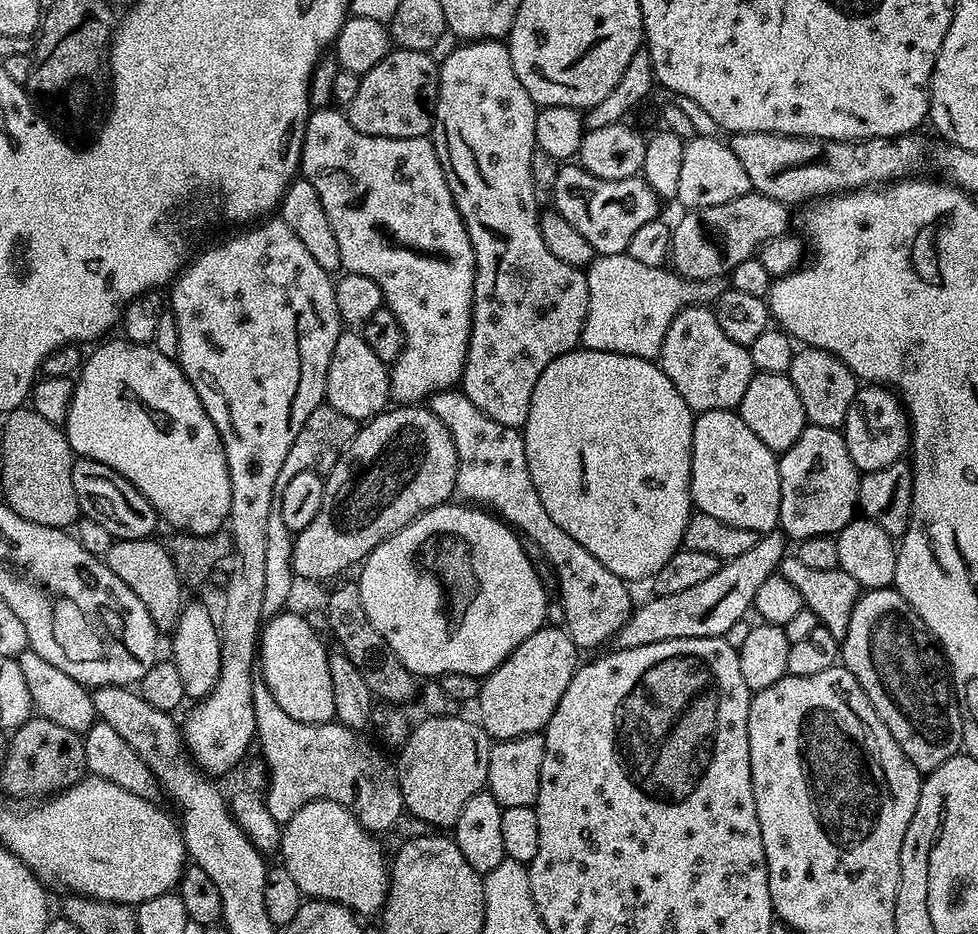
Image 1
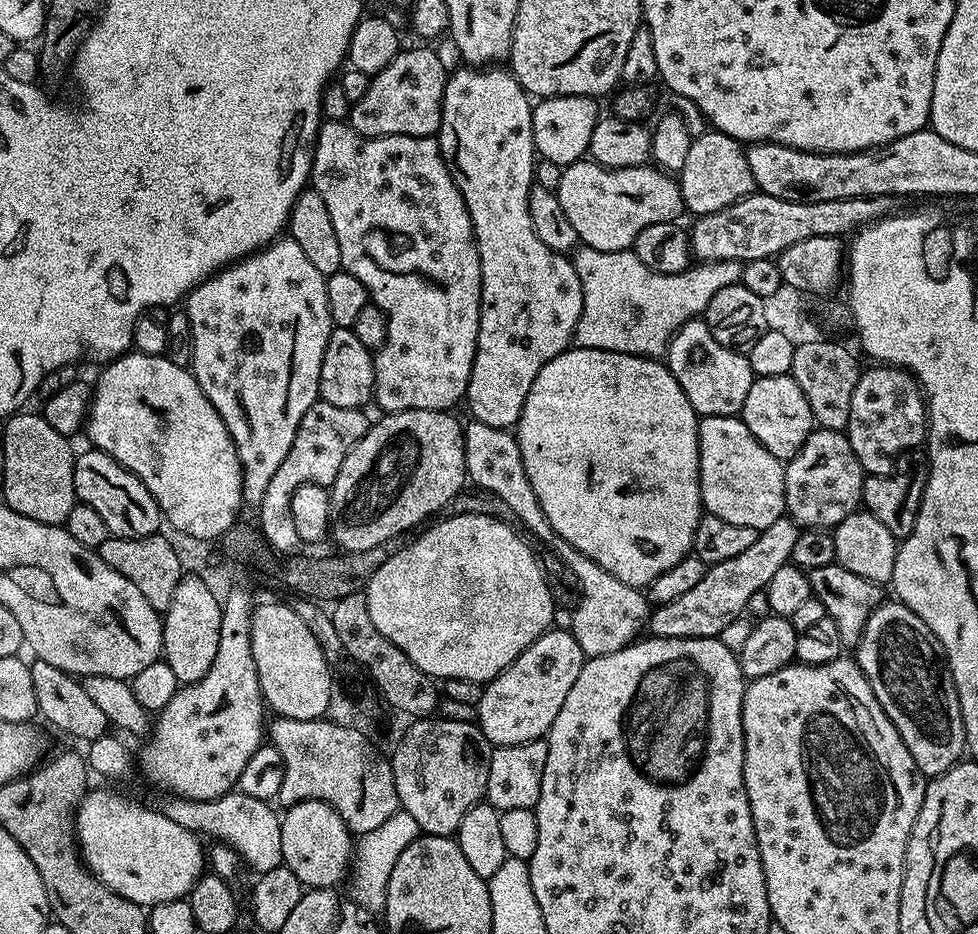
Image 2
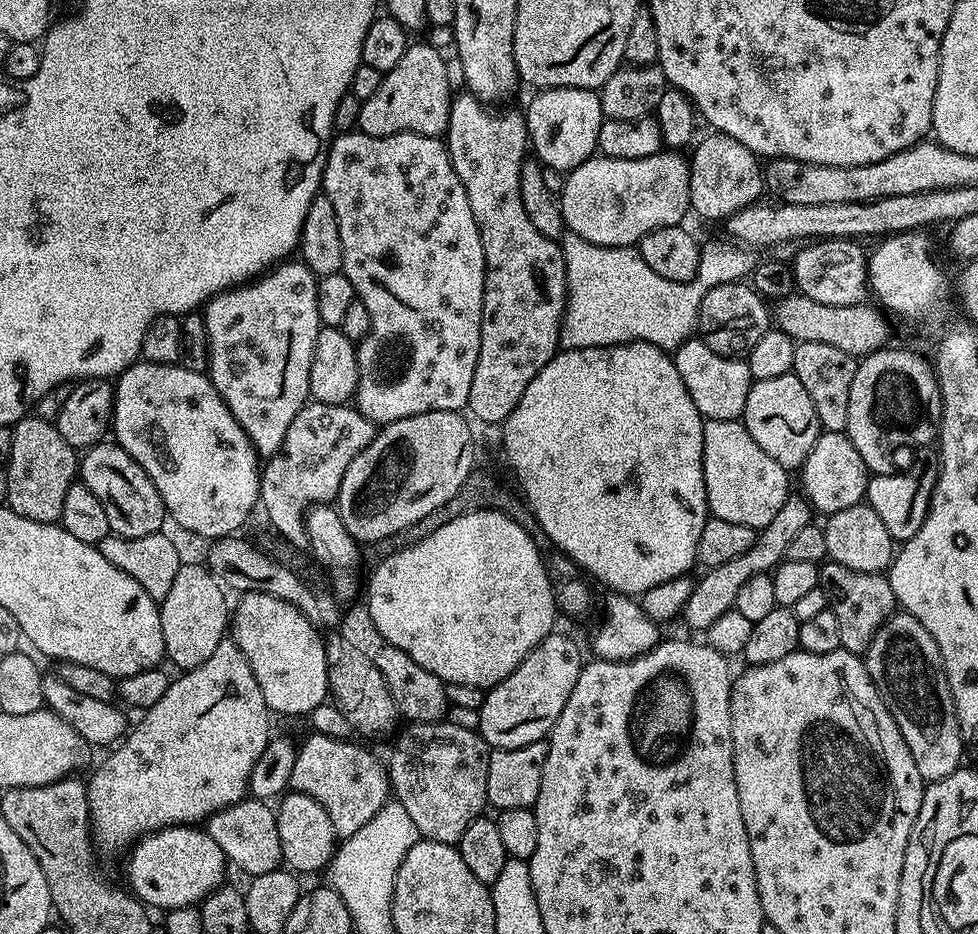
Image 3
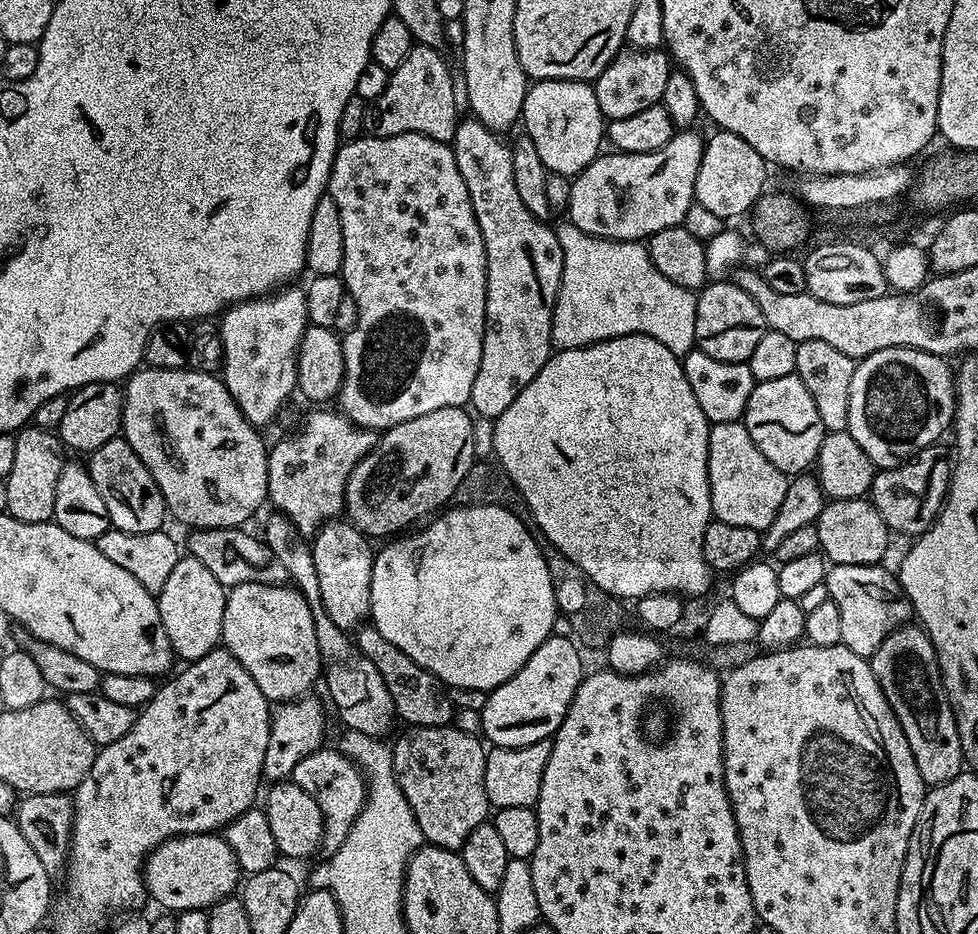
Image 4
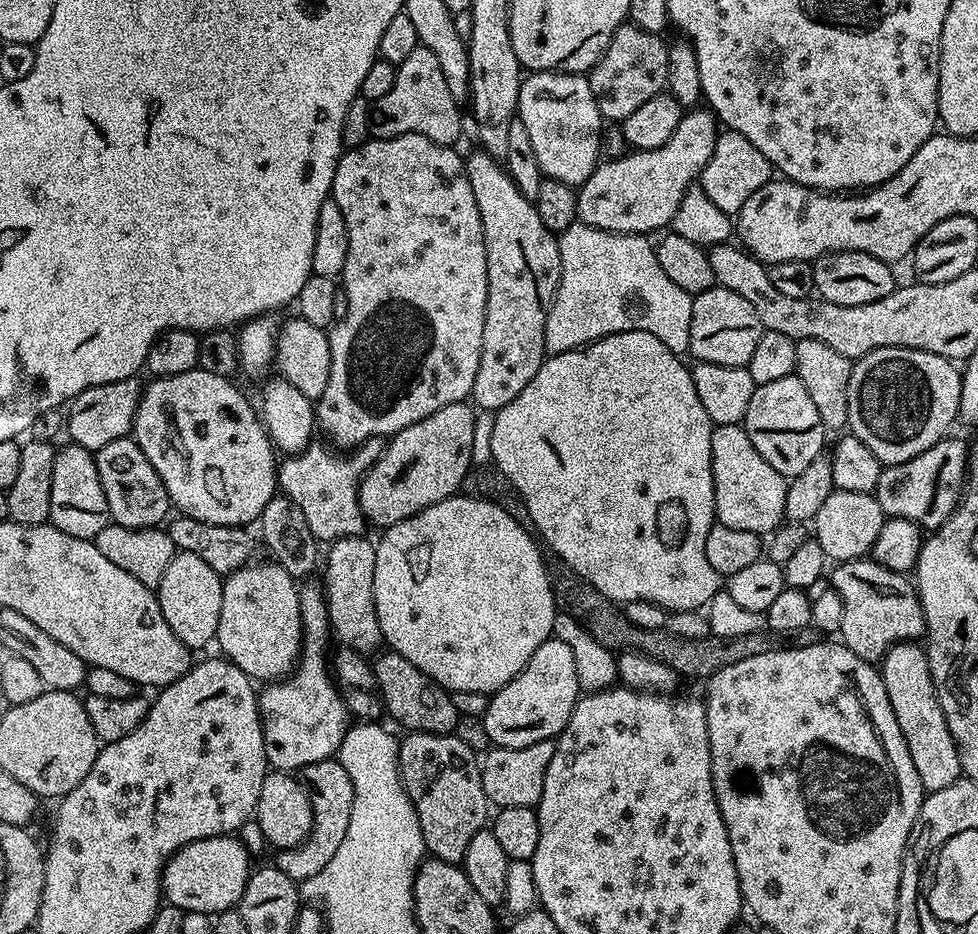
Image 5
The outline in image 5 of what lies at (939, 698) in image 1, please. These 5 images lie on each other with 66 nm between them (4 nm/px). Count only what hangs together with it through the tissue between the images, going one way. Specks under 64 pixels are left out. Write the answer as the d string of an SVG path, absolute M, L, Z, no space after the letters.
M916 642L896 644L882 657L878 671L884 680L894 718L898 718L902 738L906 738L914 770L918 770L918 778L922 778L925 793L946 790L946 786L961 779L962 769L956 743L946 722L946 714L942 714L942 706L938 702L927 651Z

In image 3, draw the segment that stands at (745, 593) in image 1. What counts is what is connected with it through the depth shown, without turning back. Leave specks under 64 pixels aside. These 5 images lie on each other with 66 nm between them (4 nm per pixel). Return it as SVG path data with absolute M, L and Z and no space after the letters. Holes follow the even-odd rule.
M792 494L786 502L782 502L782 510L770 521L770 526L759 529L756 534L754 546L746 550L734 562L726 562L726 566L707 569L701 580L697 579L692 585L692 593L686 602L682 613L682 620L685 620L692 628L707 630L722 614L735 609L735 598L738 597L738 590L754 578L755 575L771 573L776 565L786 557L786 546L797 536L798 530L803 530L806 525L813 523L814 513L811 504L799 495ZM797 496L797 497L796 497Z

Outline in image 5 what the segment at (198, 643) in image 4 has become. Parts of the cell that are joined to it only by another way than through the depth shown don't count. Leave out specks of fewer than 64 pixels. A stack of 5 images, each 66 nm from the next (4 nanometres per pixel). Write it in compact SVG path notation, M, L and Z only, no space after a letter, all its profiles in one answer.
M177 551L176 557L166 566L166 574L162 574L160 587L155 589L160 602L162 618L166 618L166 626L190 650L204 648L216 639L218 630L218 614L222 614L222 590L224 582L221 573L210 570L207 562L202 562L198 554Z

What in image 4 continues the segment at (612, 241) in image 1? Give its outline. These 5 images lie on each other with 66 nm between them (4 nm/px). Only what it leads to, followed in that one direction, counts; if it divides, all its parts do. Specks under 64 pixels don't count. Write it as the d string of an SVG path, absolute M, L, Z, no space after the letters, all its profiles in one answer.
M680 130L666 146L650 150L650 154L605 151L572 180L567 219L578 230L607 240L644 242L658 234L658 230L681 227L696 199L694 182L702 162L704 141L705 137L696 130Z

